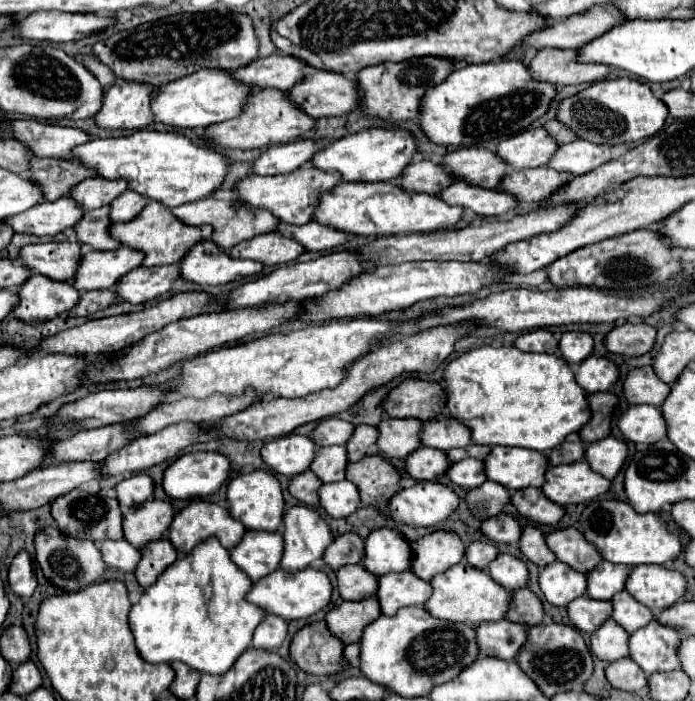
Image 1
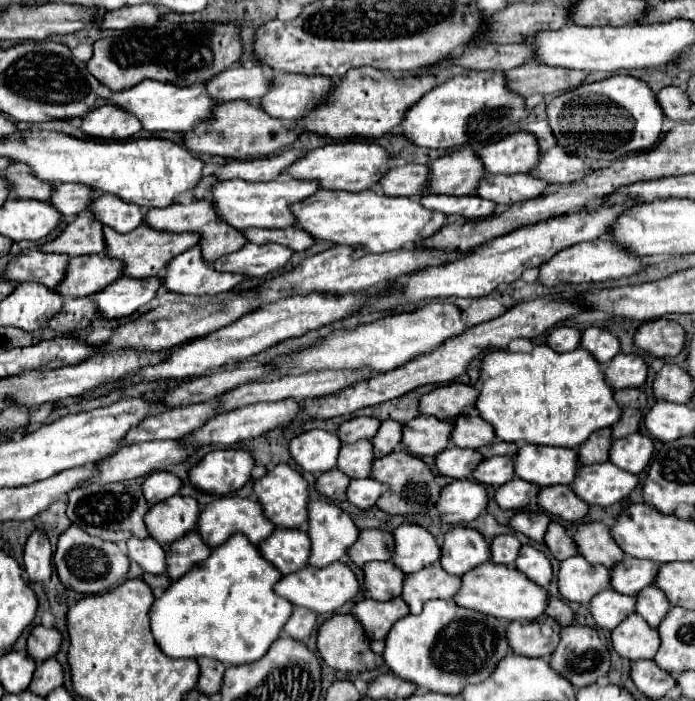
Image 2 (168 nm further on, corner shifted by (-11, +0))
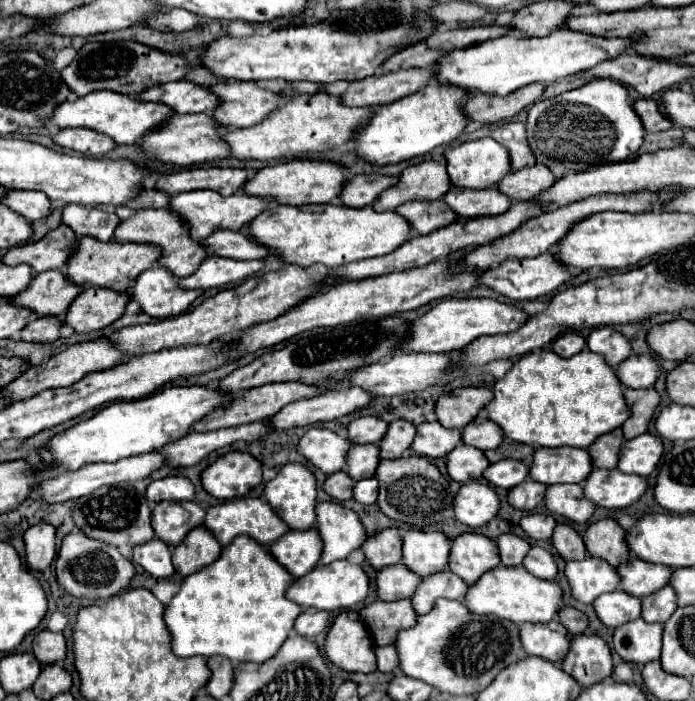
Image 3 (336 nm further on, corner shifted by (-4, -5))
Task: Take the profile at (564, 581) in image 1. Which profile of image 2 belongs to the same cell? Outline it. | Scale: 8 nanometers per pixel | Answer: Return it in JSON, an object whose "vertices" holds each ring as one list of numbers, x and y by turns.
{"vertices":[[582,555,562,561,558,571,558,589,566,601,590,603,590,599,610,587,610,569,592,565]]}

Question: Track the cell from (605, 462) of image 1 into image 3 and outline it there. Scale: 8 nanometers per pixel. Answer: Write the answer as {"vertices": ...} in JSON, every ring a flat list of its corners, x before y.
{"vertices":[[645,432,637,438,627,440,621,446,621,460,619,460,617,468,621,472,649,476,655,470,661,454,663,454,661,440,657,436]]}

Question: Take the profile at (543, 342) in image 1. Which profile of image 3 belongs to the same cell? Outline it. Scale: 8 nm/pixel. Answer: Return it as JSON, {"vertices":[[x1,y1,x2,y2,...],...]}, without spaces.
{"vertices":[[565,332,559,338,555,338,551,344,551,350,563,358,569,358,569,356,581,352,583,348,585,348,585,338,577,332]]}

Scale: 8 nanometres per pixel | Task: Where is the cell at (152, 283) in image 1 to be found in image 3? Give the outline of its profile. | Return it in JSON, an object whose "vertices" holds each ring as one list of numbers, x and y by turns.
{"vertices":[[85,288,65,314,65,324,75,332,95,332,113,324,125,314,129,292,109,292,109,288]]}

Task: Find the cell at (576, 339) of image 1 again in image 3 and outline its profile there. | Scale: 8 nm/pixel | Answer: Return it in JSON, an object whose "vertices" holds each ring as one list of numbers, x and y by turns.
{"vertices":[[609,326,591,330,587,336,587,348,595,354,601,354,611,368,617,368,631,354,627,338]]}

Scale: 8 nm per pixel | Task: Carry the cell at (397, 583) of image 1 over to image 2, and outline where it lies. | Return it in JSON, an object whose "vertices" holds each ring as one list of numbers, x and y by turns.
{"vertices":[[436,563,408,575,404,581,402,597,408,603,410,613,418,615,424,603,430,599,452,599,460,589,460,581,460,577,446,573,442,565]]}

